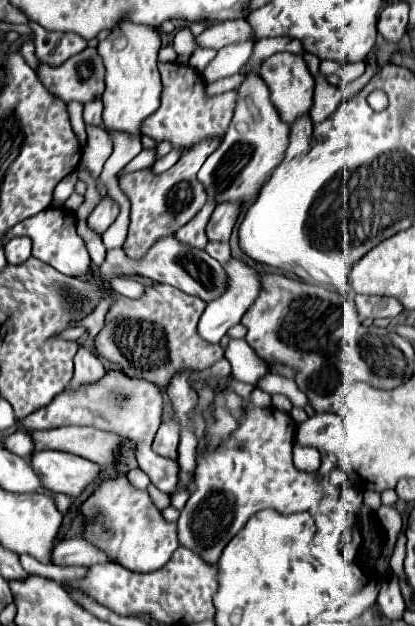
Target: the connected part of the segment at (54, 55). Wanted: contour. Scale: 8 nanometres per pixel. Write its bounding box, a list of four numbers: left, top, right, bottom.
[28,20,86,66]

